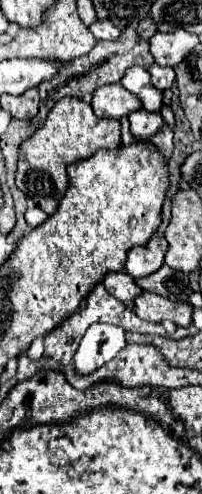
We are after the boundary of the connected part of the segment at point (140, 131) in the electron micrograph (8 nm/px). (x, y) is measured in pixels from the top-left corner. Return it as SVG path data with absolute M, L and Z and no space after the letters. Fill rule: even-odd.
M146 109L134 111L132 115L128 115L128 119L130 119L130 131L136 139L150 139L164 125L160 113L146 111Z

